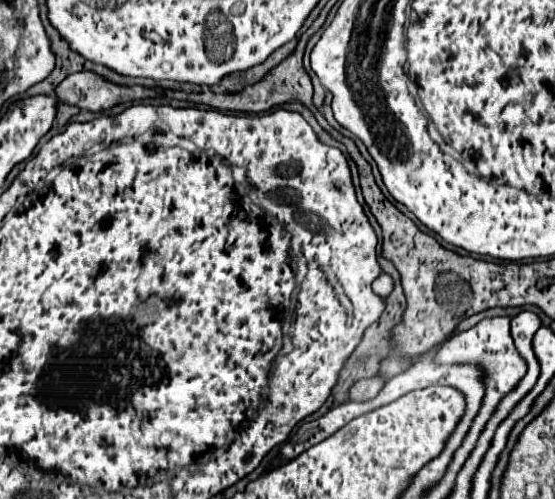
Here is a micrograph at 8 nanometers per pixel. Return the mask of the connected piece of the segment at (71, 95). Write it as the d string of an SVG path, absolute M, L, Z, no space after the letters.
M90 71L68 75L56 87L56 97L62 99L62 103L76 105L86 111L102 111L121 101L118 85L108 83Z

